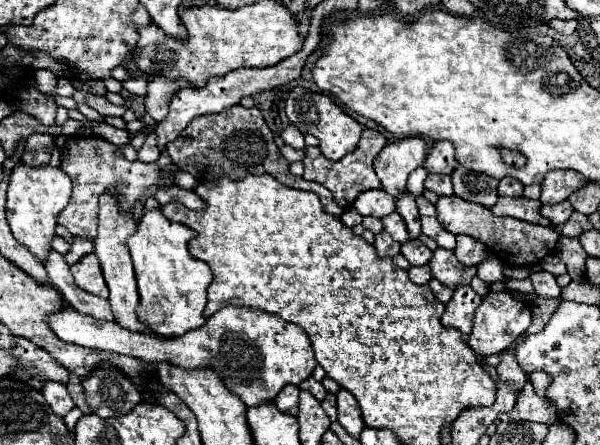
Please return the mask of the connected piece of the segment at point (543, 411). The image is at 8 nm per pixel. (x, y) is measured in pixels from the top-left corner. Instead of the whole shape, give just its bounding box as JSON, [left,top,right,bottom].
[498,382,558,426]

